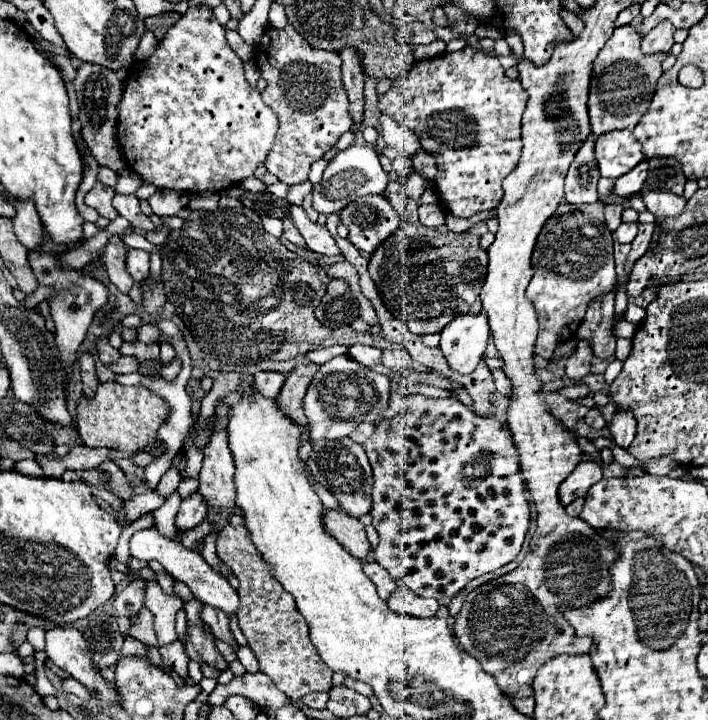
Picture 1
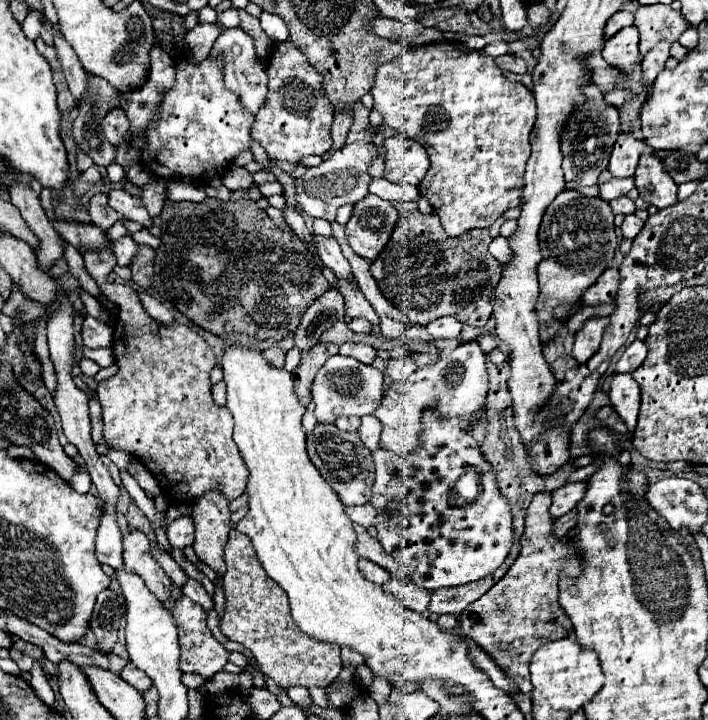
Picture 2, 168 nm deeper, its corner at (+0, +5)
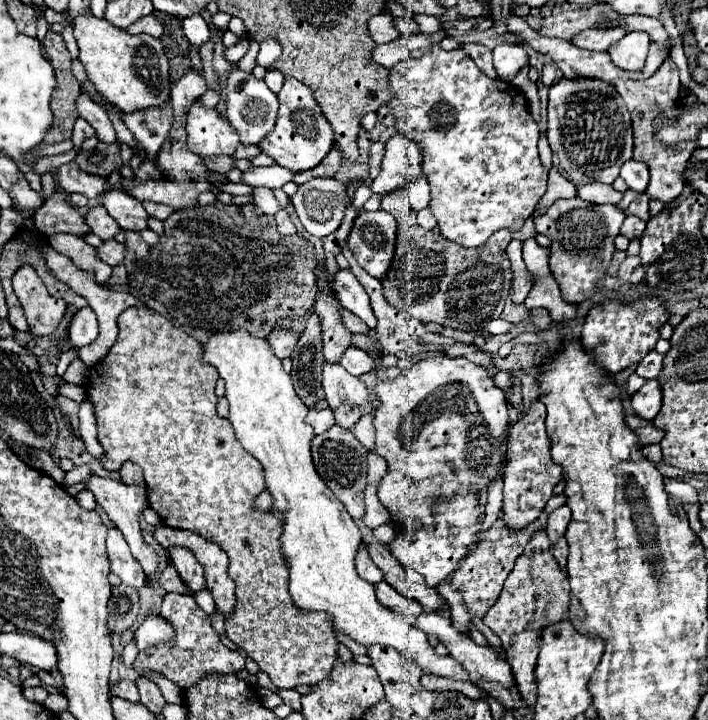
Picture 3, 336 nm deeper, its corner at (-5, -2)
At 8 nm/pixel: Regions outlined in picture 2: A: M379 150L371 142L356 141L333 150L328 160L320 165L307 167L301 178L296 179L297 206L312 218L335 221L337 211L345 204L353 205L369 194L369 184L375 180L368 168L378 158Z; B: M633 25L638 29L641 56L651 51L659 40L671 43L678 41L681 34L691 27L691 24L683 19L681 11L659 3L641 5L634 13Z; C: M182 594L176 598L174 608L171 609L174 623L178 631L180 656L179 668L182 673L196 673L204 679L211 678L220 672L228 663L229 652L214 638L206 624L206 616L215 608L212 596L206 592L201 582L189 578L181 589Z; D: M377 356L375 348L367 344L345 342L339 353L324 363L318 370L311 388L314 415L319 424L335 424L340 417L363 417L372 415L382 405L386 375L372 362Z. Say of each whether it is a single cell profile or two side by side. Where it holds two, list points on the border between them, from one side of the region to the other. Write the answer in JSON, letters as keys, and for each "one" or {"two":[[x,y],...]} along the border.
{"A":"one","B":"one","C":{"two":[[182,594],[185,594],[197,603],[206,615]]},"D":{"two":[[339,353],[350,355],[364,363],[370,364]]}}

